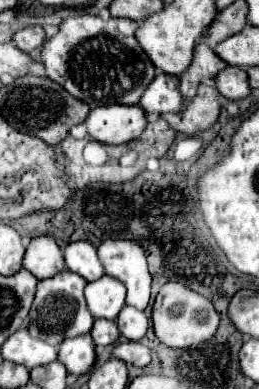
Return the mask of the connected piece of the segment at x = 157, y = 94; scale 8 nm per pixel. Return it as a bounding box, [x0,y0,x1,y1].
[139,71,185,113]

